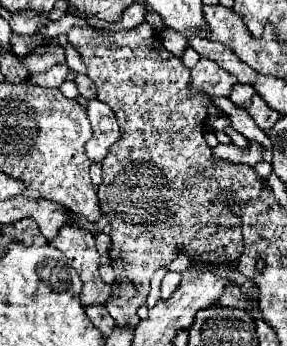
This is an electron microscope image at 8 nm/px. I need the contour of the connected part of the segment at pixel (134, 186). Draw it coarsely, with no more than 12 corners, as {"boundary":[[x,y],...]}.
{"boundary":[[147,22],[67,38],[121,138],[97,196],[107,310],[135,328],[175,242],[237,262],[251,166],[215,162],[211,100]]}

